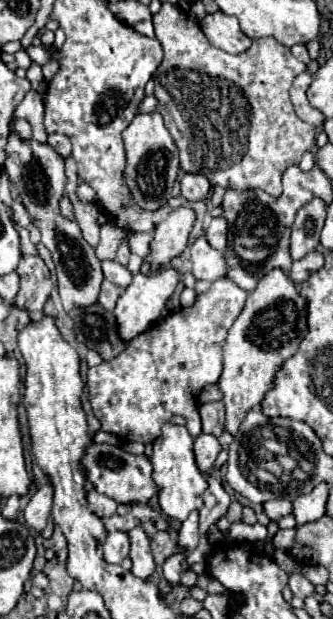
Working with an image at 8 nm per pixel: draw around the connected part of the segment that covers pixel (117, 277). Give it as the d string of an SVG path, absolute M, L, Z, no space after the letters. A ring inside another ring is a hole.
M102 261L102 269L104 269L104 279L118 287L128 287L132 281L132 273L118 261Z

